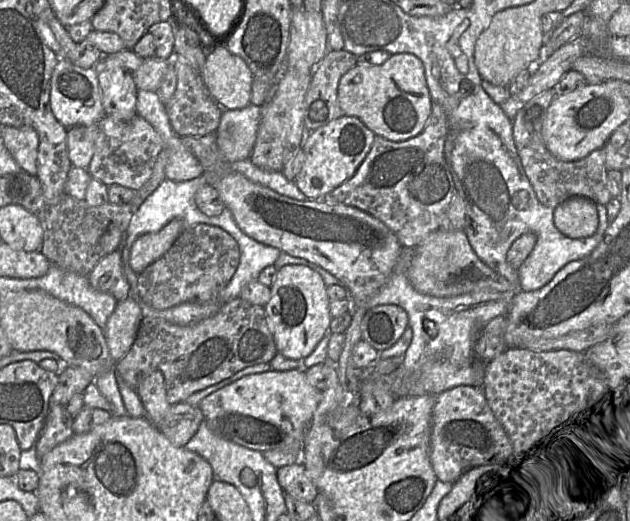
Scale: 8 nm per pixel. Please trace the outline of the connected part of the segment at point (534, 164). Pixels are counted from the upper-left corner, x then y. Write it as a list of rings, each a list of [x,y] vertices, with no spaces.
[[[556,88],[545,90],[528,101],[512,119],[514,143],[523,169],[540,203],[555,209],[565,200],[580,196],[595,204],[606,205],[612,196],[608,189],[607,168],[603,147],[593,150],[586,157],[575,161],[561,161],[546,148],[542,125],[546,111],[556,95]]]

